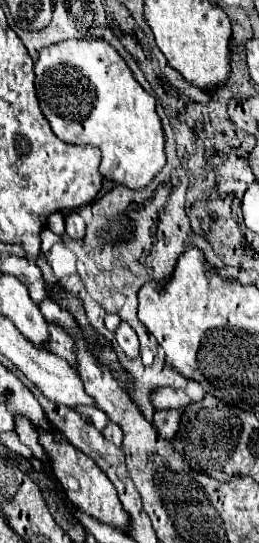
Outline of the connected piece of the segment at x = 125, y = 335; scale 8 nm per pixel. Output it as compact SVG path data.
M120 323L114 331L116 343L120 345L120 349L126 353L126 357L138 357L140 355L140 343L138 343L138 335L134 333L134 329L128 323Z

